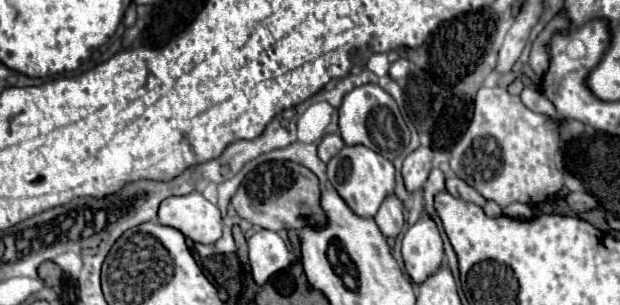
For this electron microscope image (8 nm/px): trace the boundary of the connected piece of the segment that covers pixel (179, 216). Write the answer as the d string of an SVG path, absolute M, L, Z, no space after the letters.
M199 191L165 199L159 205L159 223L175 227L191 241L203 245L213 245L223 229L219 207L209 203Z

